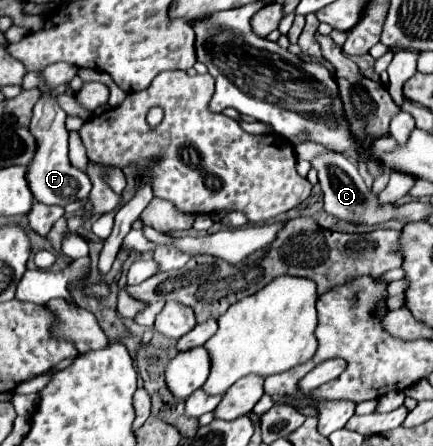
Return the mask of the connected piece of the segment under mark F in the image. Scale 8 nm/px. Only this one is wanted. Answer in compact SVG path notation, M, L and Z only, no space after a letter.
M41 97L33 109L33 119L29 125L31 135L37 139L37 151L33 163L27 167L27 183L33 197L45 205L61 205L75 199L87 199L91 181L85 171L77 169L69 161L68 139L69 133L65 129L65 111L57 105L55 97Z

